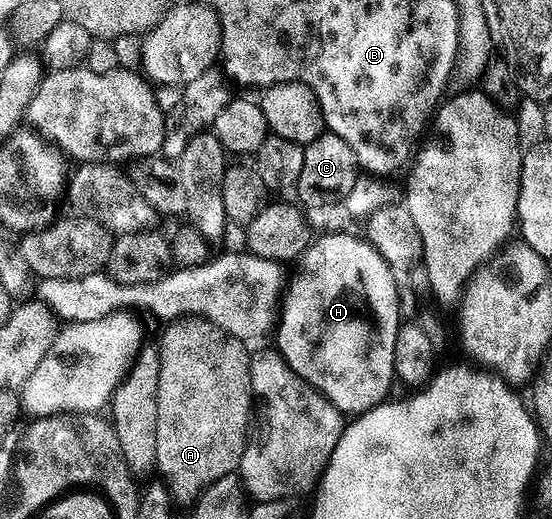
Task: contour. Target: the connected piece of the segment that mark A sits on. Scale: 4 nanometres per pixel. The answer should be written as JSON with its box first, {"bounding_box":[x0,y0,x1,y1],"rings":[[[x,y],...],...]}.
{"bounding_box":[155,318,255,500],"rings":[[[179,318],[170,322],[161,335],[159,350],[159,429],[155,429],[157,442],[158,472],[162,471],[164,482],[176,500],[196,500],[219,477],[234,474],[240,468],[241,458],[251,438],[251,416],[255,400],[251,389],[249,361],[251,351],[244,342],[228,335],[221,328],[203,318]]]}

